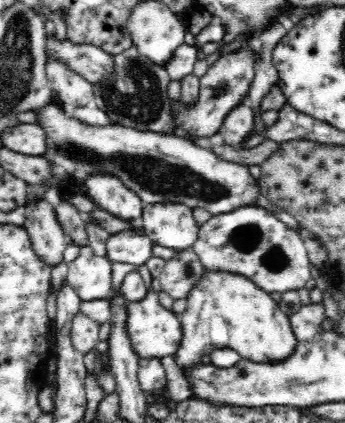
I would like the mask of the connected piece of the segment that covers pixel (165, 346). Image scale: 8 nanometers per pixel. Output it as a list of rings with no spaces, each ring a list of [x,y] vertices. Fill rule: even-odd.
[[[143,264],[138,266],[137,270],[148,287],[148,293],[140,301],[126,303],[126,316],[128,316],[126,330],[128,330],[128,336],[132,340],[132,346],[140,359],[174,356],[182,339],[182,324],[179,316],[172,310],[164,308],[158,300],[157,293],[149,289],[154,278],[151,276],[148,266]]]

